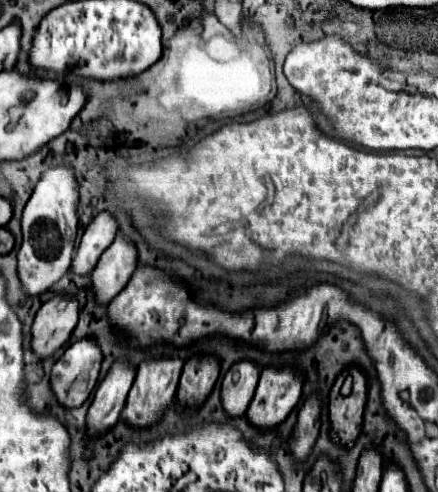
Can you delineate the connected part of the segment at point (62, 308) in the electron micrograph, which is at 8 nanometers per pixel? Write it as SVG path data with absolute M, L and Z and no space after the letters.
M54 297L52 301L44 303L42 309L36 313L32 323L32 351L38 359L48 359L56 351L62 349L62 345L68 341L72 329L78 323L78 303L72 297Z

